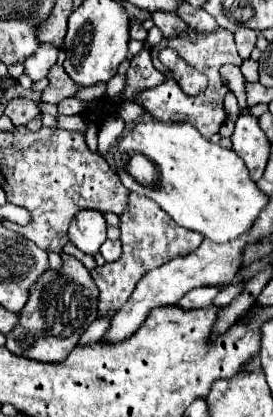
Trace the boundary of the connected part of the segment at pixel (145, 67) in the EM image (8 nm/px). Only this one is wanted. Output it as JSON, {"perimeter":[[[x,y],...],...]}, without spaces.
{"perimeter":[[[143,47],[141,53],[137,53],[137,55],[131,59],[131,67],[129,67],[129,71],[127,71],[127,87],[125,87],[123,99],[129,101],[129,99],[133,99],[133,93],[145,91],[145,89],[149,89],[149,87],[155,87],[155,85],[159,85],[163,79],[165,79],[165,75],[159,73],[159,71],[153,67],[153,63],[151,63],[149,47]]]}

